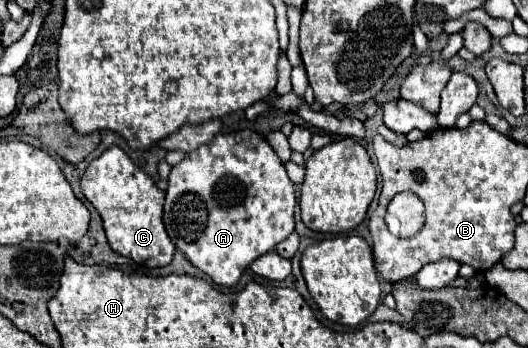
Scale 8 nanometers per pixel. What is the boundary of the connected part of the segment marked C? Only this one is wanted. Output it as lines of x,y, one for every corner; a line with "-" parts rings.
110,147
98,159
94,159
80,181
84,197
96,207
104,221
104,229
110,241
110,247
130,257
134,263
144,267
164,267
172,261
174,243
168,239
163,221
165,192
156,183
132,163
132,159
120,149

